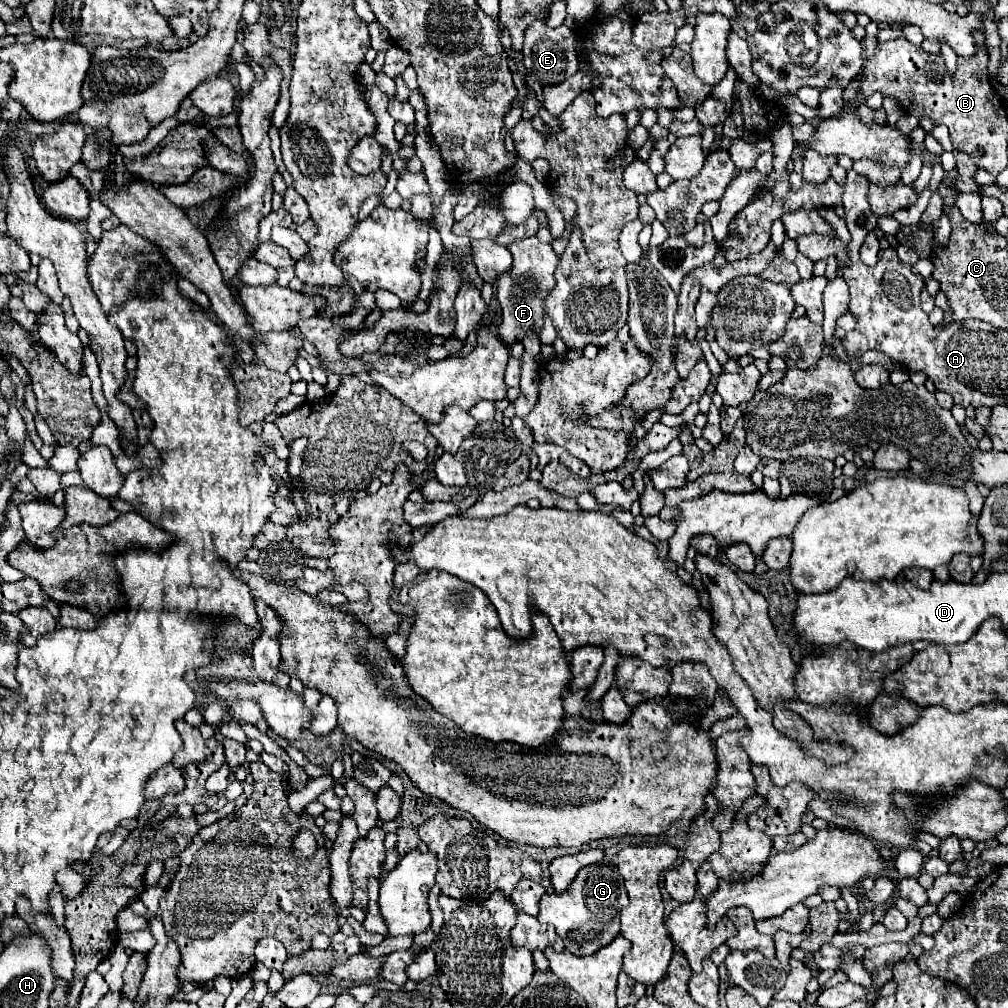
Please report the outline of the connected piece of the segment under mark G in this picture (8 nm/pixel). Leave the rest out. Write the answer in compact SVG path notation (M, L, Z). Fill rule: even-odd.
M594 863L578 871L570 887L556 895L546 893L540 897L540 923L552 923L556 933L564 941L570 953L576 957L586 957L606 947L620 933L620 911L628 905L628 895L624 889L624 879L612 865Z

